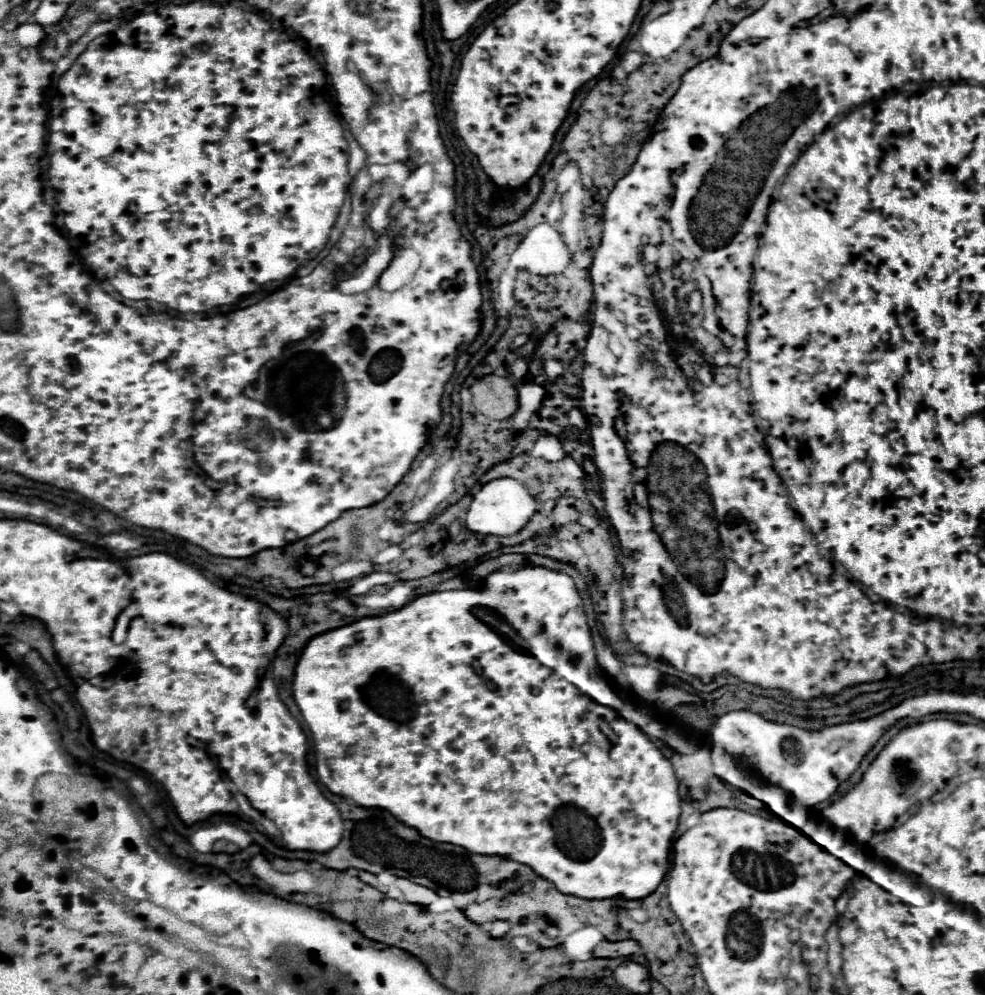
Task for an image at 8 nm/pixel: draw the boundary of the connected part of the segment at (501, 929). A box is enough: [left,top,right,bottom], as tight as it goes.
[485,921,511,937]

